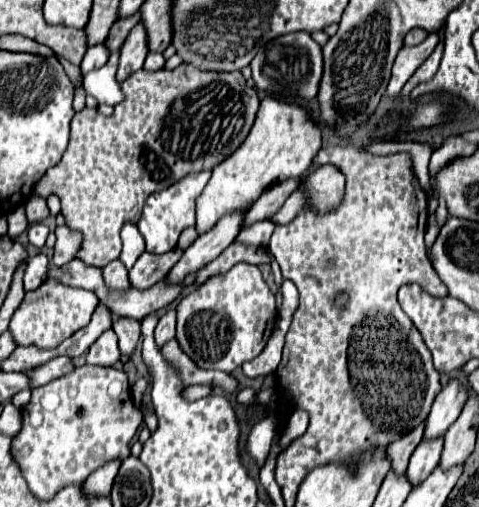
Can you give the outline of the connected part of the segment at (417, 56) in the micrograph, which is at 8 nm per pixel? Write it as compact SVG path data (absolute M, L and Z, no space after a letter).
M428 34L428 38L418 44L418 46L404 46L398 56L396 56L396 62L394 62L394 68L392 68L392 78L390 78L390 84L388 84L388 90L386 90L386 96L388 98L396 98L402 90L402 86L408 82L408 78L416 72L416 68L434 52L438 44L438 34Z

